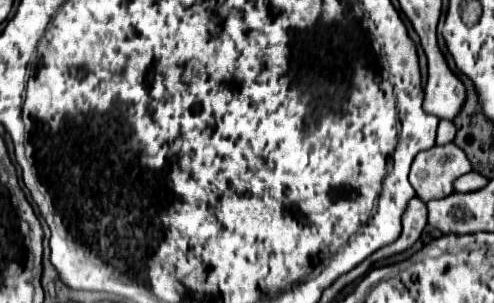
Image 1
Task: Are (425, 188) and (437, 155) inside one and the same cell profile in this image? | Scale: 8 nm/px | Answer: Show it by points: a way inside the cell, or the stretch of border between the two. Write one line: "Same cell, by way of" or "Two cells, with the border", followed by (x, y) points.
Same cell, by way of (433, 172)

